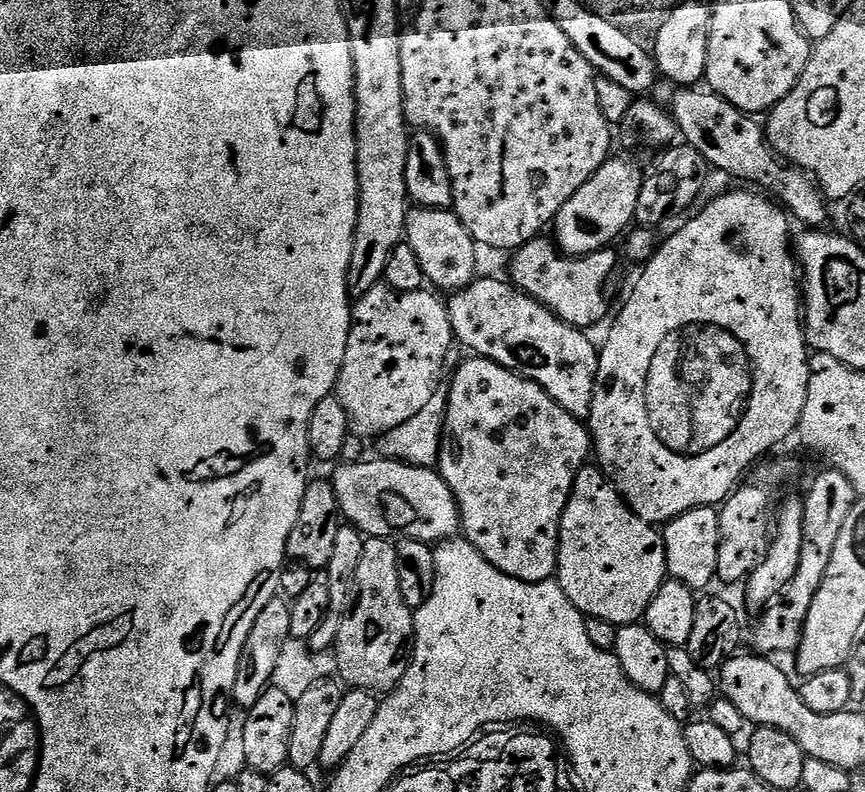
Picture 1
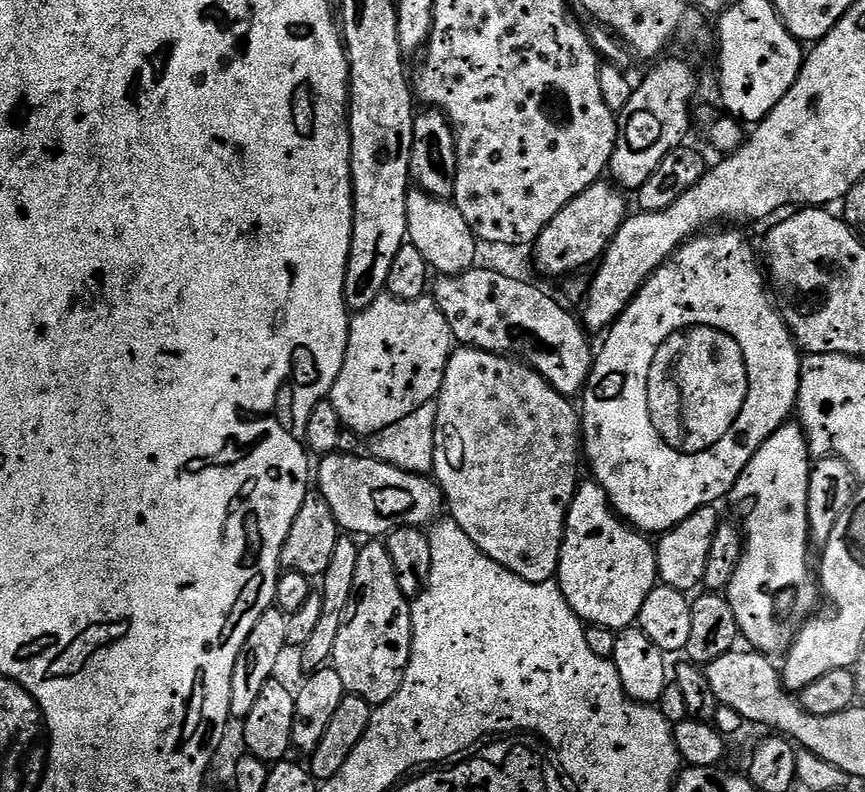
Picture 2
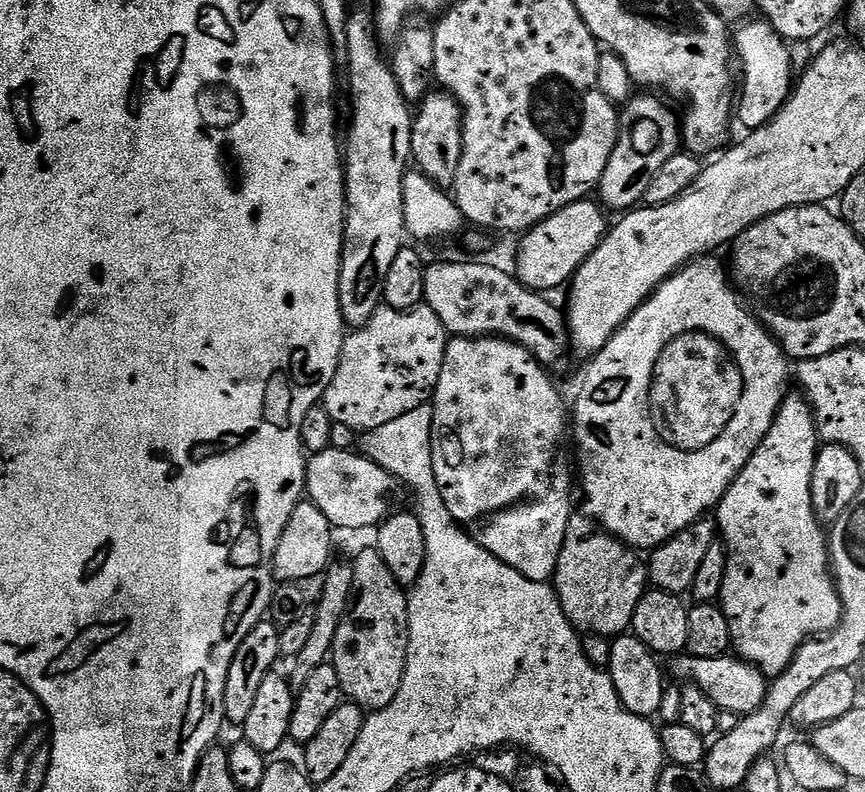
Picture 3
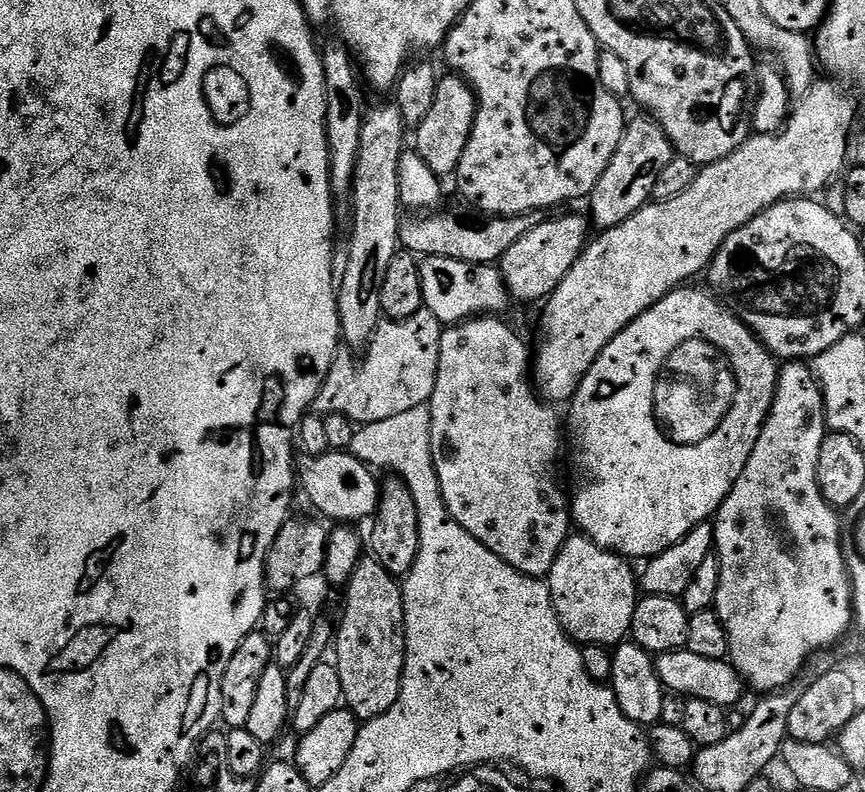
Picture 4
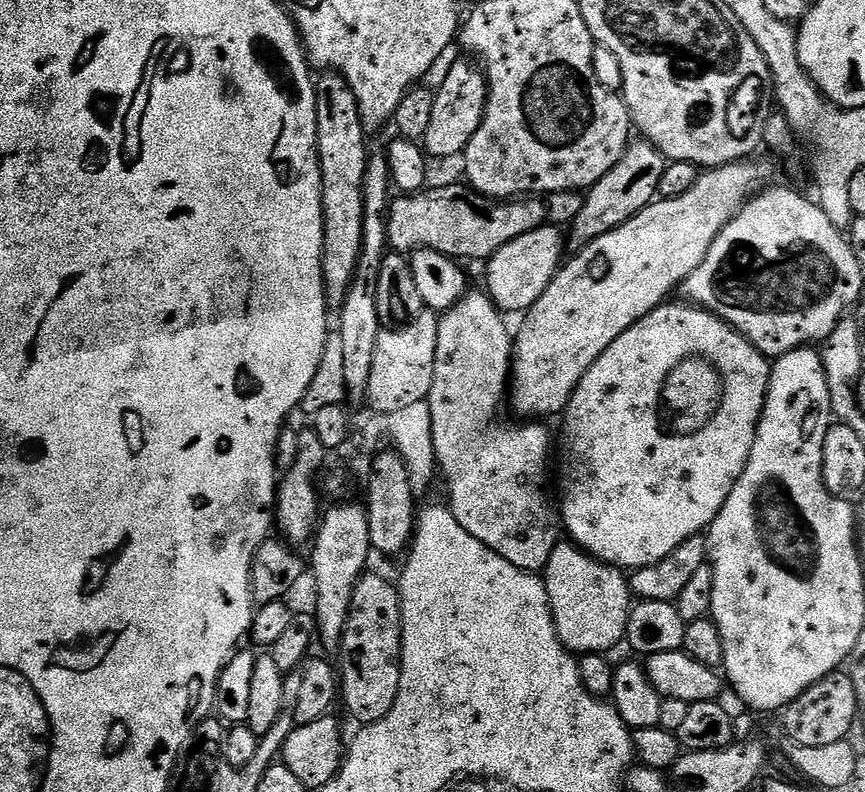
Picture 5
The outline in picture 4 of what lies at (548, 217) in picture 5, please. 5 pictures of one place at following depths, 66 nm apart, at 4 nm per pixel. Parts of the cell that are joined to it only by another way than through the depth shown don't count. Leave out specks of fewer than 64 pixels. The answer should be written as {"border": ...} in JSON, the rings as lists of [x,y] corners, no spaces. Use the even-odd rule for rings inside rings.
{"border":[[[436,210],[431,214],[412,214],[403,219],[400,224],[400,245],[405,252],[411,252],[417,257],[441,256],[442,258],[458,258],[458,262],[470,262],[477,266],[492,266],[501,260],[534,226],[538,226],[546,218],[544,212],[528,212],[525,216],[459,216],[456,212]]]}

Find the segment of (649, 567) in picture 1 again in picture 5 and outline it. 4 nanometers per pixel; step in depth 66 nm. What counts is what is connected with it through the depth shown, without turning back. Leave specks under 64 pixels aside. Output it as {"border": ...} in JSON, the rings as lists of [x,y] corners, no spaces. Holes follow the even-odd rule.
{"border":[[[561,542],[554,546],[548,564],[542,573],[542,579],[546,586],[556,633],[569,652],[573,654],[585,652],[608,654],[619,640],[621,643],[627,637],[628,614],[634,603],[634,597],[630,591],[629,577],[621,569],[604,564],[601,560],[595,560],[589,552],[577,548],[571,542]]]}

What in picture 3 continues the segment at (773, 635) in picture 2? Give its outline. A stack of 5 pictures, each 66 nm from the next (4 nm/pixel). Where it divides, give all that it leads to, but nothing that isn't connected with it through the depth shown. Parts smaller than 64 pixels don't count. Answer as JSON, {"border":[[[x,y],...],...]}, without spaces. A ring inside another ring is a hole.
{"border":[[[792,390],[784,397],[779,410],[776,412],[774,422],[762,438],[758,450],[746,462],[746,466],[734,478],[734,482],[726,490],[726,494],[721,498],[718,507],[714,512],[714,519],[718,525],[719,535],[722,537],[724,551],[728,553],[726,558],[726,574],[722,582],[720,599],[718,601],[726,614],[726,622],[730,622],[730,638],[732,639],[732,648],[739,659],[745,660],[748,664],[754,664],[765,677],[775,678],[782,674],[782,670],[794,658],[794,654],[808,640],[811,640],[823,633],[831,632],[838,626],[840,615],[844,607],[840,601],[840,595],[836,589],[836,581],[832,575],[832,565],[830,563],[830,540],[826,535],[825,525],[816,516],[814,502],[812,501],[812,475],[814,474],[814,462],[818,451],[818,437],[816,434],[816,419],[812,416],[812,408],[808,405],[807,399],[799,391]]]}

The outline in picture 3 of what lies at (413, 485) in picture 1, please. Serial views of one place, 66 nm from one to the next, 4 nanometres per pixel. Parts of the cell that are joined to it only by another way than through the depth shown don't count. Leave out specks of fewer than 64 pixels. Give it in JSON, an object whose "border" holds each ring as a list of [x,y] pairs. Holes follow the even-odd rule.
{"border":[[[331,446],[313,453],[305,463],[305,493],[322,510],[333,529],[373,529],[386,520],[393,509],[398,482],[363,453]]]}

